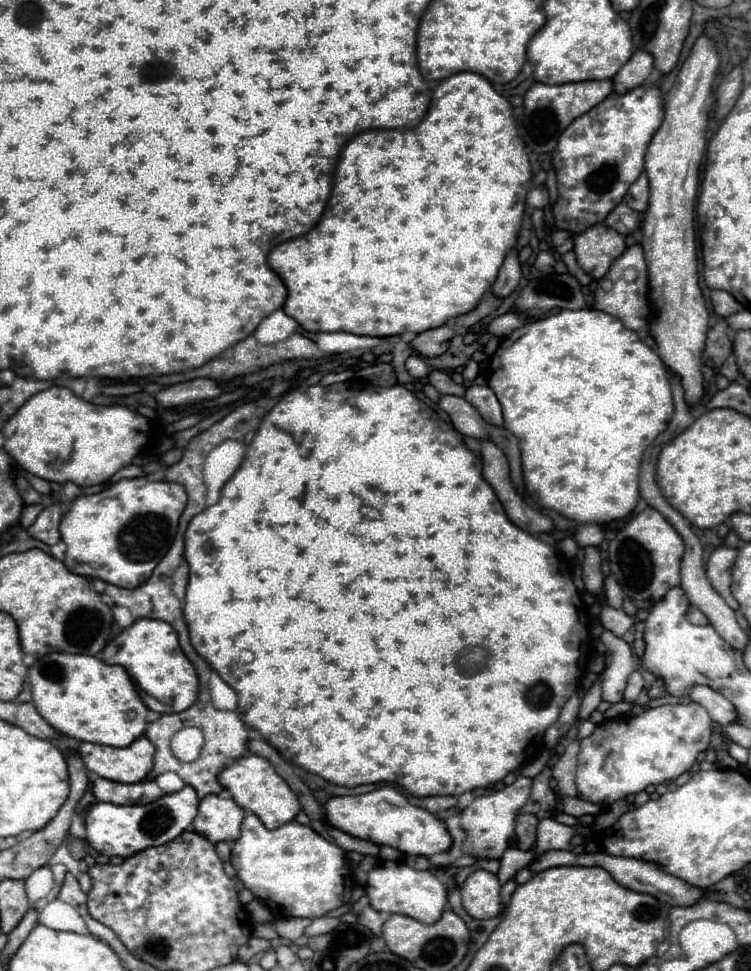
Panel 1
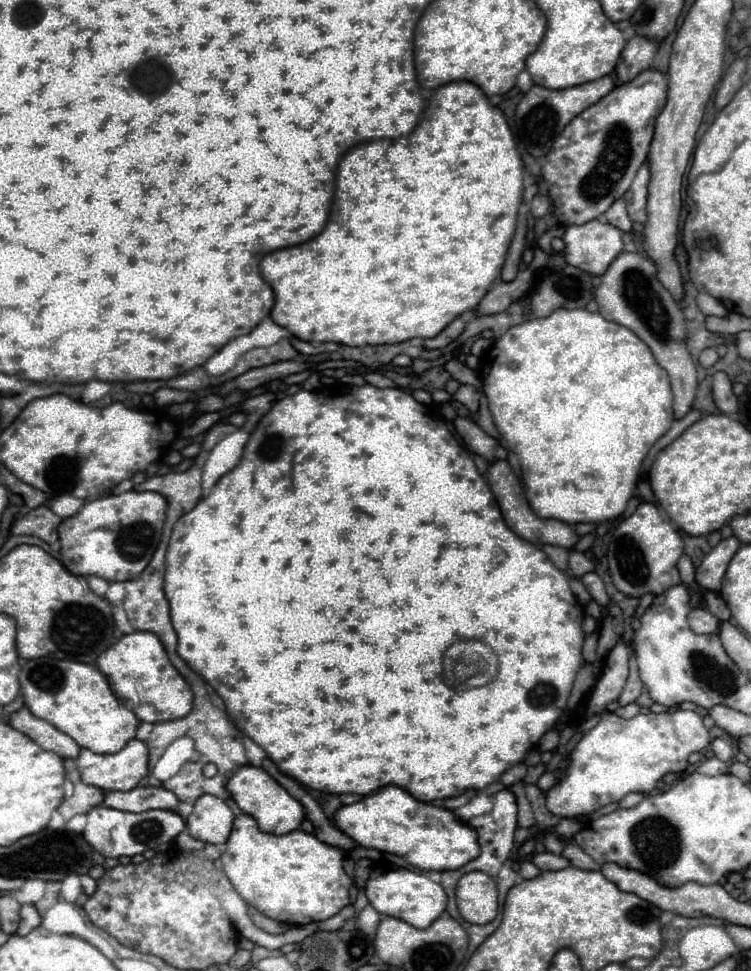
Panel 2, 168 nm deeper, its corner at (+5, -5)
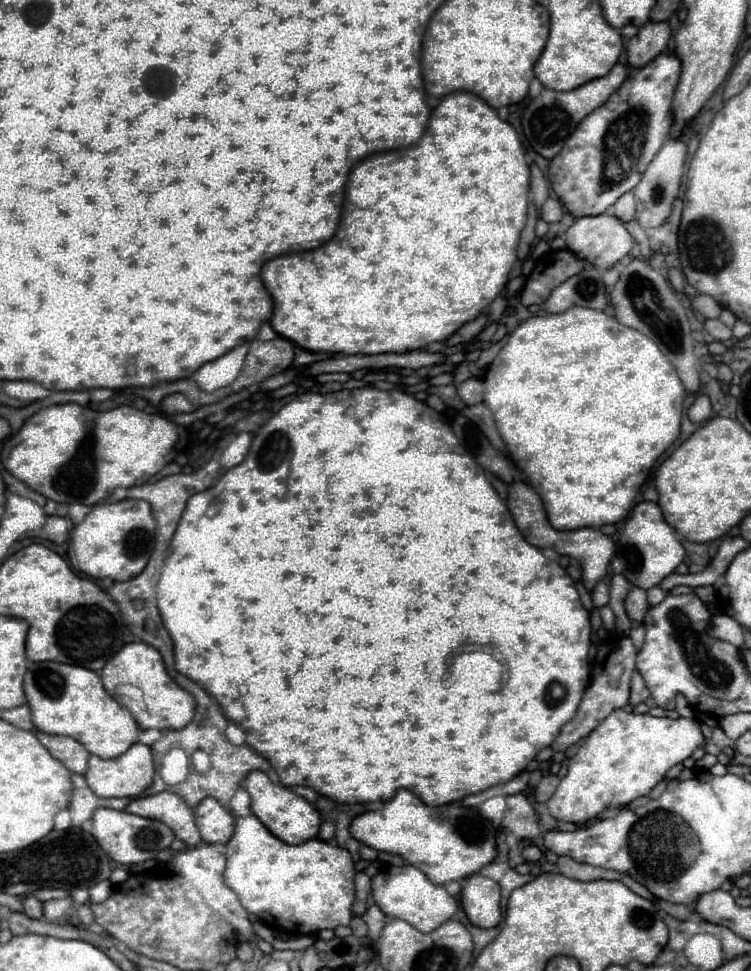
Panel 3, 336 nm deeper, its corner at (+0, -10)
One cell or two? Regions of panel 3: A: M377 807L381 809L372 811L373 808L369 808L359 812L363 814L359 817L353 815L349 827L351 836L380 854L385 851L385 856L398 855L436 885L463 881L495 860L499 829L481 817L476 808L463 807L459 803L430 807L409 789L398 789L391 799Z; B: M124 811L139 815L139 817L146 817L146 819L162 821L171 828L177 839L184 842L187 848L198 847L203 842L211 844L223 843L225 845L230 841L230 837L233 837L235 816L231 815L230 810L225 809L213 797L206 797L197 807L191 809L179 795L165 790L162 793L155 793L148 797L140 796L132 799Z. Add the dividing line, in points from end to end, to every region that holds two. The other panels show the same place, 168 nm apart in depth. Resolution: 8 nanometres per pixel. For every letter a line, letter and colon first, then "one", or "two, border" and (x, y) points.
A: one
B: two, border (194, 809), (194, 822), (200, 838), (204, 841)

